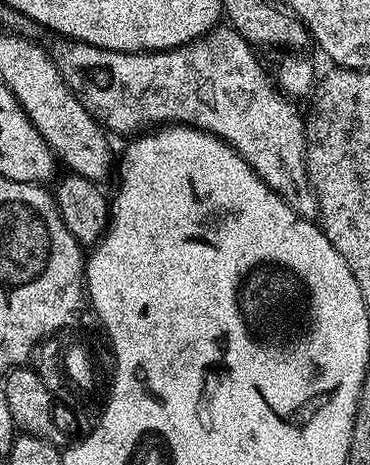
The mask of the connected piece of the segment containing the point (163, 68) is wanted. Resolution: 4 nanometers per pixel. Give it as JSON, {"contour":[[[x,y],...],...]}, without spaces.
{"contour":[[[217,26],[199,40],[161,52],[115,52],[77,40],[53,39],[50,55],[73,94],[86,106],[97,124],[109,133],[143,134],[166,124],[189,124],[224,140],[302,218],[315,221],[320,215],[318,198],[308,180],[304,161],[305,117],[280,91],[270,72],[260,65],[253,45],[231,26]]]}

